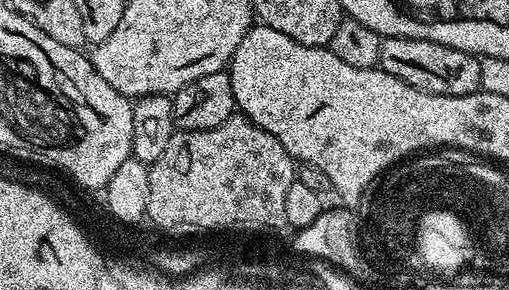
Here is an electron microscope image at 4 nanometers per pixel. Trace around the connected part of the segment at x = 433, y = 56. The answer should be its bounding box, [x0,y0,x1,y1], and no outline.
[378,35,481,95]

